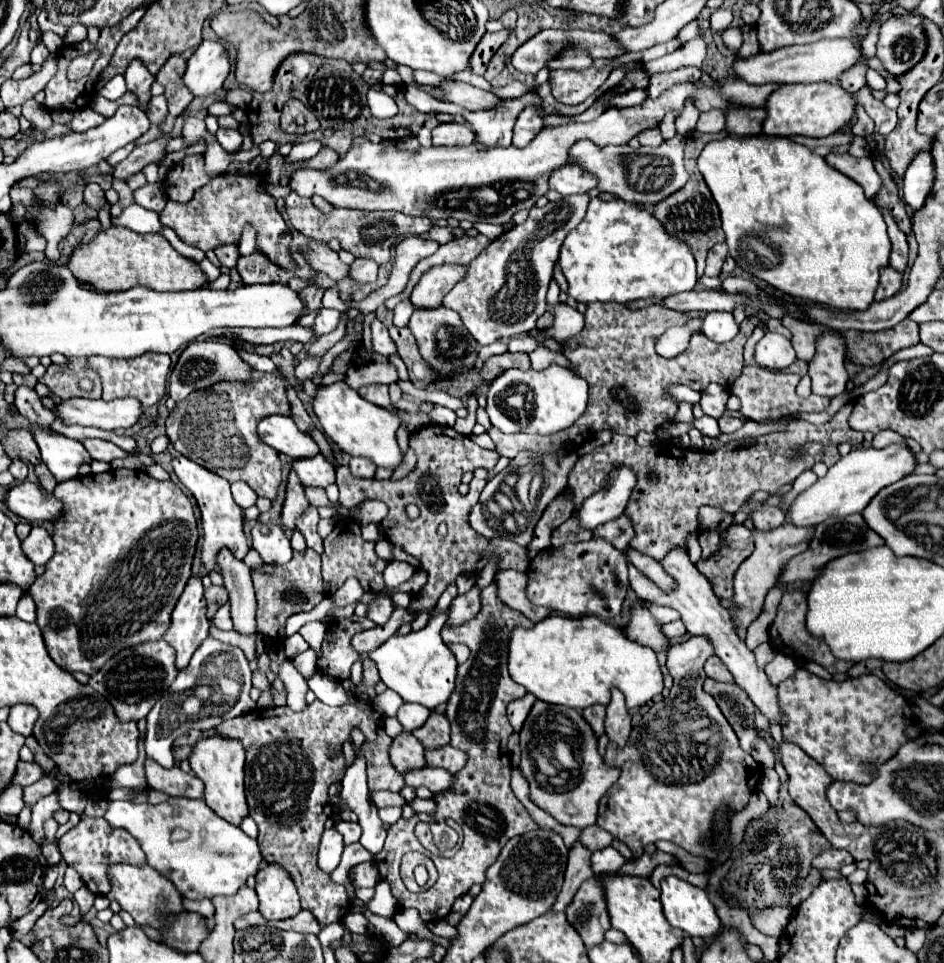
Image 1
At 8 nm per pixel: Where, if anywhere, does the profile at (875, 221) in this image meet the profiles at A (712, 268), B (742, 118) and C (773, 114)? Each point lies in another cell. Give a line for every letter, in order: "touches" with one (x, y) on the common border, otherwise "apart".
A: touches (727, 247)
B: touches (746, 135)
C: touches (774, 136)

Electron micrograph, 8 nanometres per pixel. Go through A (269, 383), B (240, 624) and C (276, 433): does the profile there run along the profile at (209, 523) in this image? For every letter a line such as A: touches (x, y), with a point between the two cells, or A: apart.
A: touches (204, 467)
B: touches (231, 553)
C: apart

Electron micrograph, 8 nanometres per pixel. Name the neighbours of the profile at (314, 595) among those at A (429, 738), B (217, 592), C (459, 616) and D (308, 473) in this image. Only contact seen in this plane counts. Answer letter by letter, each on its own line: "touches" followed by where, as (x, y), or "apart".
A: apart
B: apart
C: apart
D: apart

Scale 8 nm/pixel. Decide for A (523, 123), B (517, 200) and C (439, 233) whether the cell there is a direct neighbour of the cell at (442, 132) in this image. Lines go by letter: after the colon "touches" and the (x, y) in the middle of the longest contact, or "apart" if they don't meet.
A: apart
B: touches (452, 146)
C: apart

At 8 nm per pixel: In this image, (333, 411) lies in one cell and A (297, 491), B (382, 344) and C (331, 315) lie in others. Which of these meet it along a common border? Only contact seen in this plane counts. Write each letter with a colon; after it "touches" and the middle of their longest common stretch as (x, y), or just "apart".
A: apart
B: apart
C: apart

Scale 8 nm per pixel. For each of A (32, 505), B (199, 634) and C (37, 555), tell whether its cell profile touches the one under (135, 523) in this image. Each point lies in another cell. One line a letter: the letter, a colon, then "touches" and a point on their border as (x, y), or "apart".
A: touches (61, 506)
B: touches (175, 606)
C: touches (54, 549)

